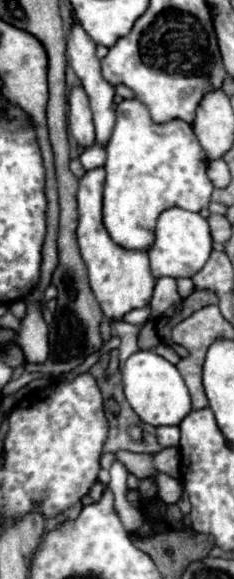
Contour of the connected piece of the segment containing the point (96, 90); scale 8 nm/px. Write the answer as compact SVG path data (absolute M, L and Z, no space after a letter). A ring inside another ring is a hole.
M75 22L75 26L69 30L69 38L67 38L67 58L69 64L73 66L75 74L81 80L81 86L85 88L89 100L91 100L91 110L93 110L93 122L95 122L95 144L105 146L111 138L113 126L115 126L115 112L113 112L113 96L115 96L115 88L101 76L101 66L99 66L99 58L95 56L95 42L85 34L85 30Z

